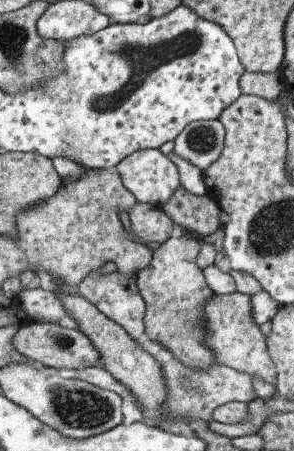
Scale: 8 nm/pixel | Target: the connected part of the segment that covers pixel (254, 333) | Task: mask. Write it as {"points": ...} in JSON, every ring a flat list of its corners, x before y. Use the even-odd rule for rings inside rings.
{"points":[[240,292,214,295,210,300,204,301,201,308,201,326,205,328,203,344,212,351,213,359,219,365,260,377,275,386,275,367,268,356,265,337,253,321,249,302,250,297]]}

